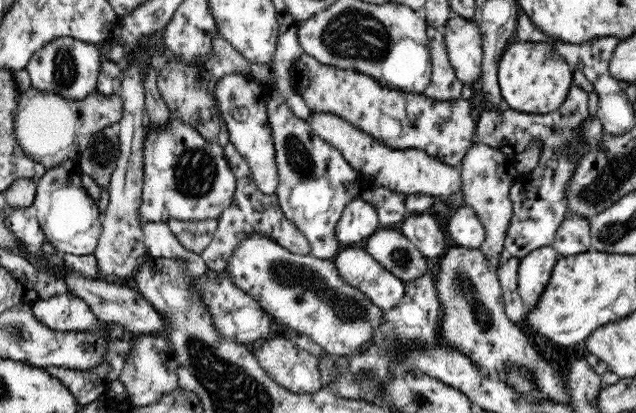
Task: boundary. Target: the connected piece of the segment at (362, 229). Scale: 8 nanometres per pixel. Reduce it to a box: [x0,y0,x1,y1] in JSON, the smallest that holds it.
[336,197,378,247]

